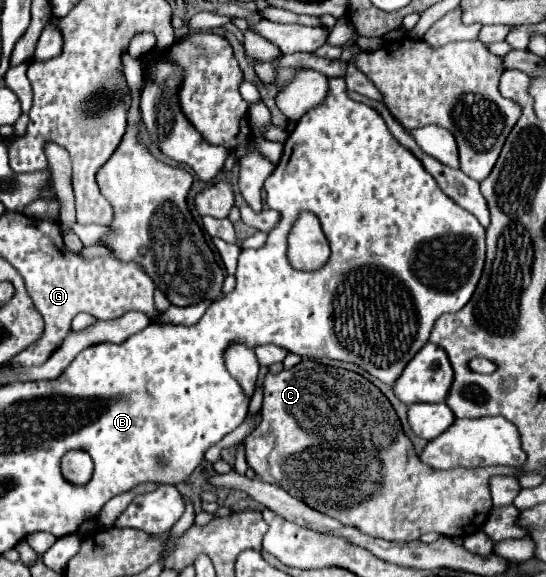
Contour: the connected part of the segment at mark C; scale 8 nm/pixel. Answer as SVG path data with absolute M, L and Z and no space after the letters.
M302 358L302 362L290 370L266 374L260 414L260 424L244 440L246 460L256 476L372 538L410 542L426 532L438 532L450 538L474 534L482 530L492 510L488 480L494 474L510 474L510 468L436 470L420 462L418 456L414 456L414 446L404 434L396 410L370 380L344 368L318 364L310 358Z

